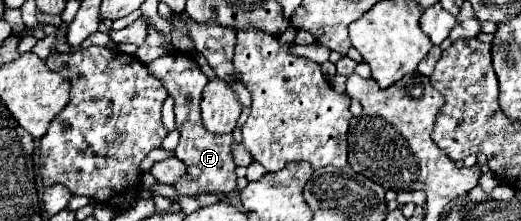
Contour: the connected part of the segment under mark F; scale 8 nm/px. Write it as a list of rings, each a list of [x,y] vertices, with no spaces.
[[[170,51],[148,65],[148,71],[162,81],[168,89],[170,97],[174,99],[174,115],[176,115],[176,129],[180,131],[180,143],[174,155],[186,165],[186,173],[174,183],[178,195],[202,195],[202,193],[230,193],[236,189],[236,165],[232,155],[232,133],[226,135],[212,135],[202,125],[200,117],[200,97],[202,89],[208,83],[206,75],[200,71],[196,59],[182,51]]]

